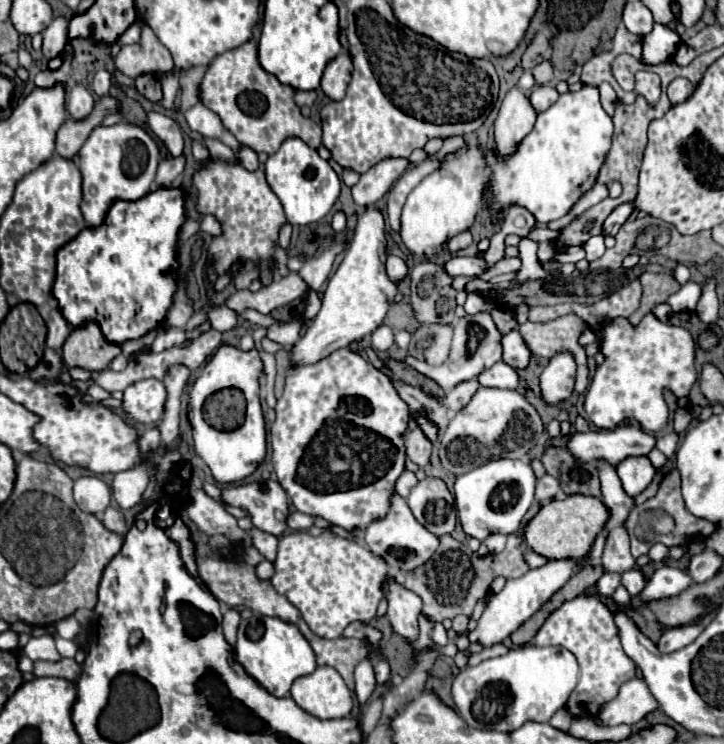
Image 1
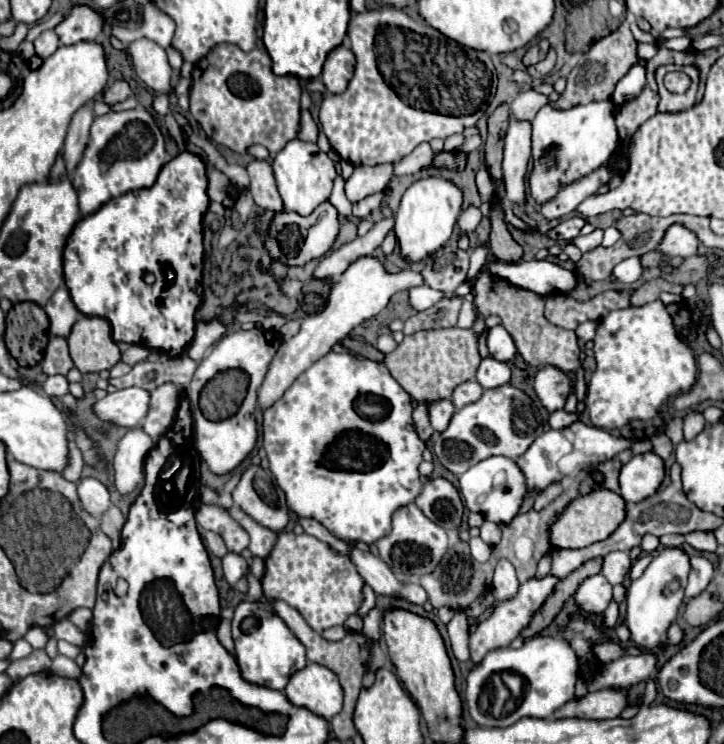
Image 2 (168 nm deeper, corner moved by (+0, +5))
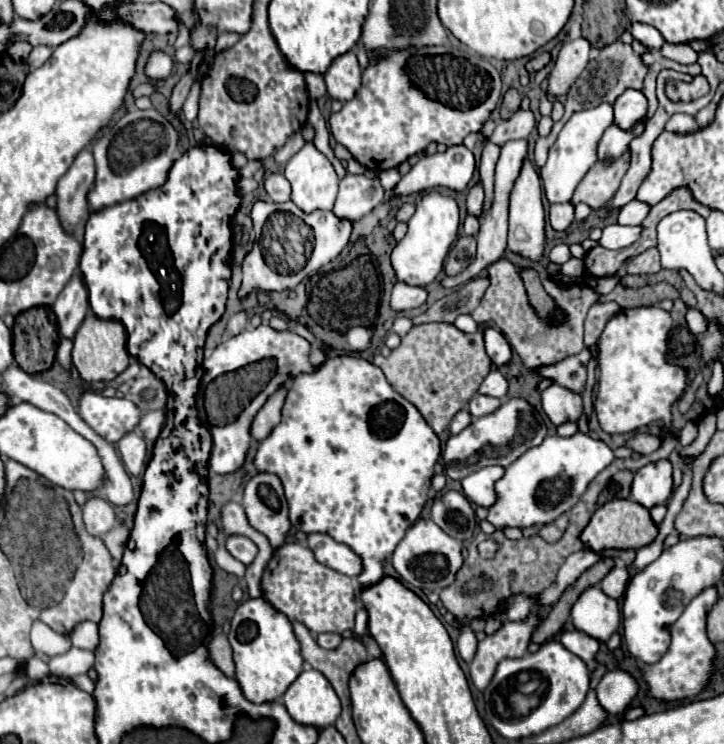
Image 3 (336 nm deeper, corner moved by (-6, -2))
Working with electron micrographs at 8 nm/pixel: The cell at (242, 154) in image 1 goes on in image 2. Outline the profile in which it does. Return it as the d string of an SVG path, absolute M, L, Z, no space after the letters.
M253 160L247 166L247 172L251 178L251 194L253 194L255 202L261 208L267 208L271 212L279 212L283 208L283 202L281 202L281 196L277 192L271 164L263 162L263 160Z

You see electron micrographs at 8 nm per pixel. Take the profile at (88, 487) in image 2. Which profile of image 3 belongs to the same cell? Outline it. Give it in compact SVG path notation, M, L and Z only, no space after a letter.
M91 497L83 505L83 521L91 535L101 537L115 527L113 505L101 497Z

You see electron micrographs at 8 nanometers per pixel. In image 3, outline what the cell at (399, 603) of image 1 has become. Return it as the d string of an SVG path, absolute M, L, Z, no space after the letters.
M311 533L307 537L307 545L313 549L315 559L319 563L343 575L357 577L363 571L363 561L359 559L359 555L355 555L351 547L343 543L335 543L335 539L331 539L327 533Z

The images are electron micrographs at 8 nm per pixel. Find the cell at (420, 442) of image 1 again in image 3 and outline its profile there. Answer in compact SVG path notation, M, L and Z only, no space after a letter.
M427 323L413 327L389 357L377 353L373 357L373 365L385 373L387 381L399 395L419 409L423 419L437 435L447 429L457 411L467 407L481 381L491 371L491 359L485 353L483 333L463 333L449 323Z

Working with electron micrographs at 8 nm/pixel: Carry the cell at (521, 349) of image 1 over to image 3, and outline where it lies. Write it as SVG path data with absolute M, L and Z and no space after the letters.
M489 327L485 331L485 349L487 349L487 355L491 357L491 361L497 367L509 363L509 359L511 359L511 345L499 329Z

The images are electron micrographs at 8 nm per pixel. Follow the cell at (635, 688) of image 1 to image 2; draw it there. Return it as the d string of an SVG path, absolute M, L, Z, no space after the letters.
M607 688L599 692L587 692L583 698L569 700L553 714L553 718L607 720L607 718L617 718L625 706L627 706L625 690Z

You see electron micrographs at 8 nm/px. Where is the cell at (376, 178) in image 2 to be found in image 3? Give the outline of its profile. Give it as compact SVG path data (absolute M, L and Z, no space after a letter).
M347 175L339 183L339 195L333 213L341 219L359 221L363 215L371 213L383 201L383 185L379 177L367 175Z

